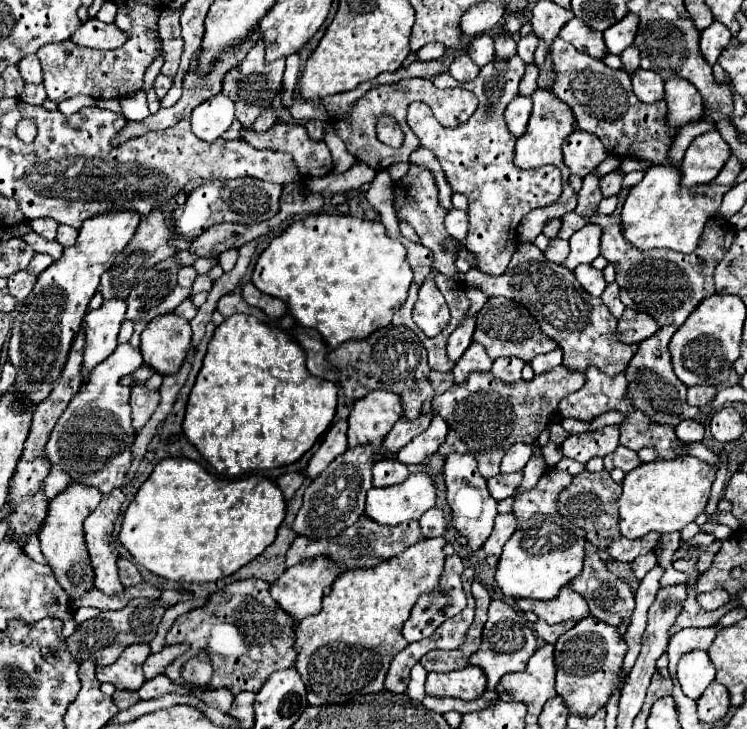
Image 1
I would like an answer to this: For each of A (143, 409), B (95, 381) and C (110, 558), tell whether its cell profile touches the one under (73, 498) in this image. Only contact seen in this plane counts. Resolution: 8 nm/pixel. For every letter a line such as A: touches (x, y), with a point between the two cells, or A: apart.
A: apart
B: touches (88, 485)
C: touches (85, 542)

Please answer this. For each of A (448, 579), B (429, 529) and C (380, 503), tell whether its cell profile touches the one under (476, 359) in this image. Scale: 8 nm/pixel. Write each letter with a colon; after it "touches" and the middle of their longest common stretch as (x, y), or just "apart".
A: apart
B: apart
C: apart

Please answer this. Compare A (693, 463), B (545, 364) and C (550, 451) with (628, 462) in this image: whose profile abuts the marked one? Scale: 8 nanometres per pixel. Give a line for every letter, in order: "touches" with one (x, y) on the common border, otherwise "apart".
A: touches (633, 468)
B: apart
C: apart

